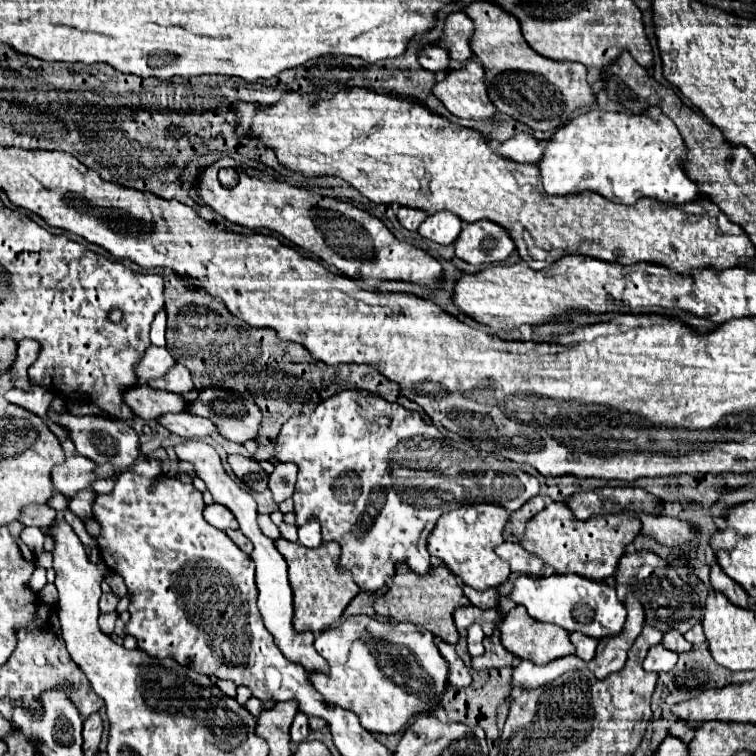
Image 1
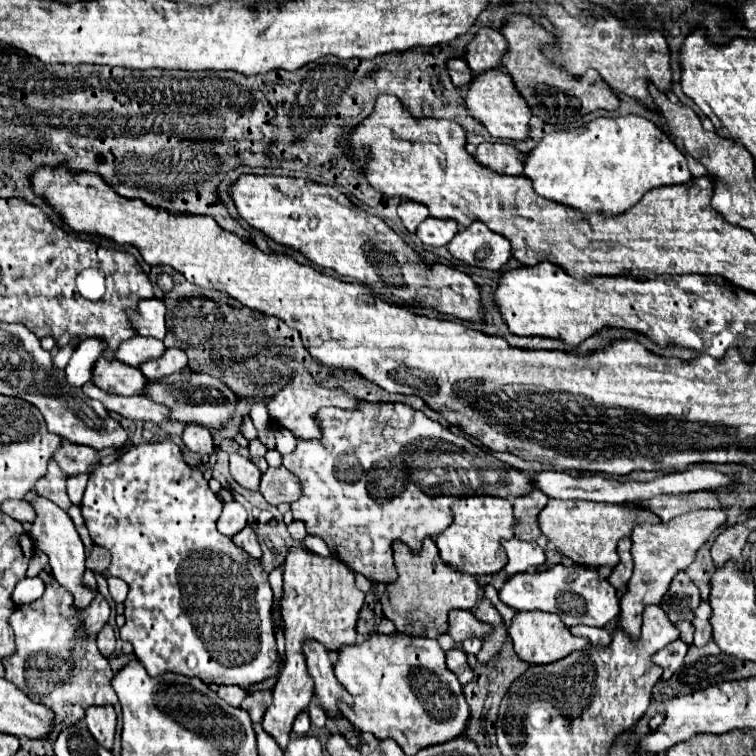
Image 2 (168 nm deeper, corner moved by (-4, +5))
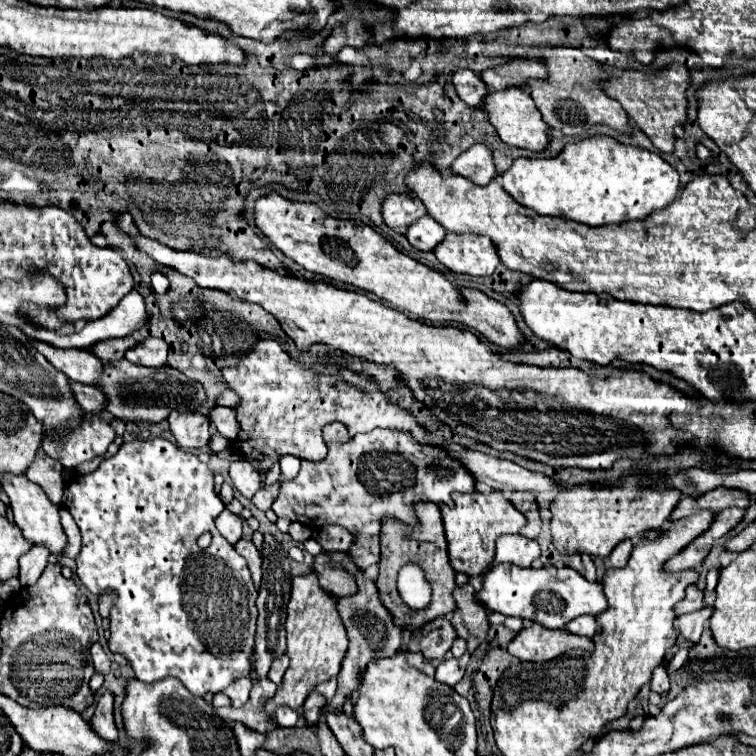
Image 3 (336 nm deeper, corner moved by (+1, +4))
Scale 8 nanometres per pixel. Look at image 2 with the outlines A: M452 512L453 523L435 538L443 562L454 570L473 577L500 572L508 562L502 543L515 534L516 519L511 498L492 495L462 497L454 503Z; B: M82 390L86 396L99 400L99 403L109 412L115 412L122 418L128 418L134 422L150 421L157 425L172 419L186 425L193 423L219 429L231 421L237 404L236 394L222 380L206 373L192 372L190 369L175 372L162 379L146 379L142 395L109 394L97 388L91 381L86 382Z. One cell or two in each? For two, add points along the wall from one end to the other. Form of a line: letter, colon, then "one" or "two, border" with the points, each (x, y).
A: one
B: two, border (142, 395), (162, 403), (170, 411), (171, 418)

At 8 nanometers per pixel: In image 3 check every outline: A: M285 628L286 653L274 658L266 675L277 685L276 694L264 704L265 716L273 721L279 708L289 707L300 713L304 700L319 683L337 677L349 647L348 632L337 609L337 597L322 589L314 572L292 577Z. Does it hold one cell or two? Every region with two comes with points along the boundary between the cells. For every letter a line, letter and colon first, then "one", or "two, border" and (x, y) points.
A: two, border (286, 653), (289, 658), (289, 665), (283, 673), (279, 687)

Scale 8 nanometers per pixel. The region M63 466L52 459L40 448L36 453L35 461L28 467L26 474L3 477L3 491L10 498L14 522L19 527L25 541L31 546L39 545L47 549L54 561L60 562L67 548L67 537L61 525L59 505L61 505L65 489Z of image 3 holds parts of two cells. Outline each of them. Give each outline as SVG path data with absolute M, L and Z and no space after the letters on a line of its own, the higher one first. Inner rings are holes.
M40 448L35 461L28 467L25 477L36 483L46 493L52 504L61 505L65 489L63 466Z
M25 474L12 475L3 477L3 491L10 498L9 506L12 508L14 522L19 527L25 541L29 541L31 546L39 545L47 549L54 561L60 562L65 555L63 552L67 548L67 537L61 525L59 506L49 501L46 493L36 483L29 481Z

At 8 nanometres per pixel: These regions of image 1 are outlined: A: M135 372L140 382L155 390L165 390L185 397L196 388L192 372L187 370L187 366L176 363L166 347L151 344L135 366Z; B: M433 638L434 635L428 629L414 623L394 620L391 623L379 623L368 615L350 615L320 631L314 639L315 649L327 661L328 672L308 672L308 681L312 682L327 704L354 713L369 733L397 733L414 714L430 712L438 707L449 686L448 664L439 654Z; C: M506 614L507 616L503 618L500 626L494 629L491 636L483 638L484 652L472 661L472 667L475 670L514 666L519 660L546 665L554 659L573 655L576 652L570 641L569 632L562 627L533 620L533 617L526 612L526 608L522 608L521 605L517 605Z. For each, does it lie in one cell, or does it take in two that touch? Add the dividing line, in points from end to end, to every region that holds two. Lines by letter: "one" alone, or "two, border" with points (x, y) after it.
A: two, border (176, 364), (163, 376), (152, 378), (148, 383)
B: one
C: two, border (498, 627), (500, 642), (519, 659)

